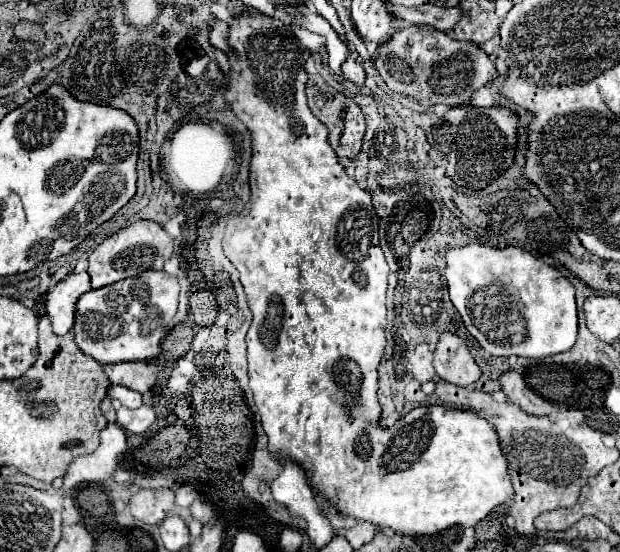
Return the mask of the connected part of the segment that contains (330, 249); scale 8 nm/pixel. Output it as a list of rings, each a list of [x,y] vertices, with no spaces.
[[[247,16],[247,18],[237,18],[235,20],[235,24],[231,26],[231,34],[229,34],[229,44],[231,44],[231,48],[239,54],[239,58],[229,58],[229,62],[231,62],[231,70],[235,72],[235,74],[229,74],[227,78],[229,78],[229,90],[227,90],[227,102],[233,106],[233,112],[235,112],[235,116],[241,120],[241,122],[245,122],[245,126],[251,130],[251,134],[253,134],[253,160],[251,160],[251,174],[249,174],[249,184],[251,184],[251,208],[249,208],[249,214],[235,226],[235,230],[231,232],[231,236],[225,240],[225,244],[223,244],[223,250],[225,250],[225,256],[233,262],[233,266],[239,270],[239,274],[241,274],[241,284],[243,284],[243,288],[245,288],[245,294],[247,294],[247,300],[249,300],[249,308],[251,308],[251,312],[253,312],[253,324],[251,324],[251,328],[249,328],[249,332],[247,332],[247,356],[249,356],[249,386],[251,386],[251,390],[253,390],[253,396],[255,396],[255,404],[257,404],[257,408],[259,408],[259,412],[261,412],[261,424],[263,424],[263,430],[265,430],[265,434],[269,436],[269,452],[273,454],[273,456],[277,456],[277,458],[283,458],[283,460],[289,460],[289,462],[295,462],[295,464],[299,464],[303,470],[305,470],[305,474],[307,474],[307,478],[309,478],[309,482],[311,482],[311,486],[317,490],[317,494],[319,496],[323,496],[327,502],[331,502],[335,508],[337,508],[337,512],[341,514],[341,516],[349,516],[349,518],[355,518],[355,520],[365,520],[365,522],[371,522],[371,524],[379,524],[379,528],[383,530],[383,528],[389,528],[389,530],[393,530],[393,532],[397,532],[397,534],[403,534],[403,536],[431,536],[435,535],[437,533],[440,533],[441,530],[445,530],[445,528],[451,528],[451,526],[455,526],[455,524],[461,524],[461,526],[475,526],[479,520],[483,520],[497,504],[503,504],[503,502],[507,502],[511,496],[513,496],[513,486],[511,486],[511,480],[509,480],[509,472],[507,472],[507,460],[505,460],[505,456],[501,456],[501,446],[499,446],[499,438],[497,438],[497,432],[495,432],[495,428],[485,420],[485,418],[481,418],[481,416],[477,416],[477,414],[473,414],[473,412],[465,412],[465,410],[455,410],[455,408],[447,408],[447,406],[425,406],[425,408],[413,408],[409,414],[405,414],[403,416],[403,420],[399,420],[395,426],[391,426],[391,428],[385,428],[385,426],[381,426],[379,424],[379,414],[375,412],[375,388],[379,388],[379,374],[377,374],[377,366],[381,364],[381,360],[383,360],[383,350],[385,350],[385,326],[387,326],[387,308],[385,308],[385,292],[387,292],[387,274],[389,274],[389,266],[387,266],[387,262],[385,262],[385,256],[383,256],[383,250],[381,250],[381,246],[379,246],[379,236],[377,236],[377,214],[375,214],[375,208],[373,208],[373,204],[371,204],[371,194],[367,192],[367,190],[363,190],[363,188],[359,188],[357,186],[357,182],[345,172],[345,168],[339,164],[339,160],[337,160],[337,154],[335,154],[335,150],[329,146],[329,142],[327,142],[327,128],[311,114],[311,110],[309,110],[309,106],[307,106],[307,98],[305,98],[305,82],[307,82],[307,74],[305,74],[305,70],[303,70],[303,62],[309,58],[309,50],[307,48],[303,48],[293,36],[289,36],[287,32],[283,32],[279,26],[275,26],[269,18],[251,18],[251,16]]]

